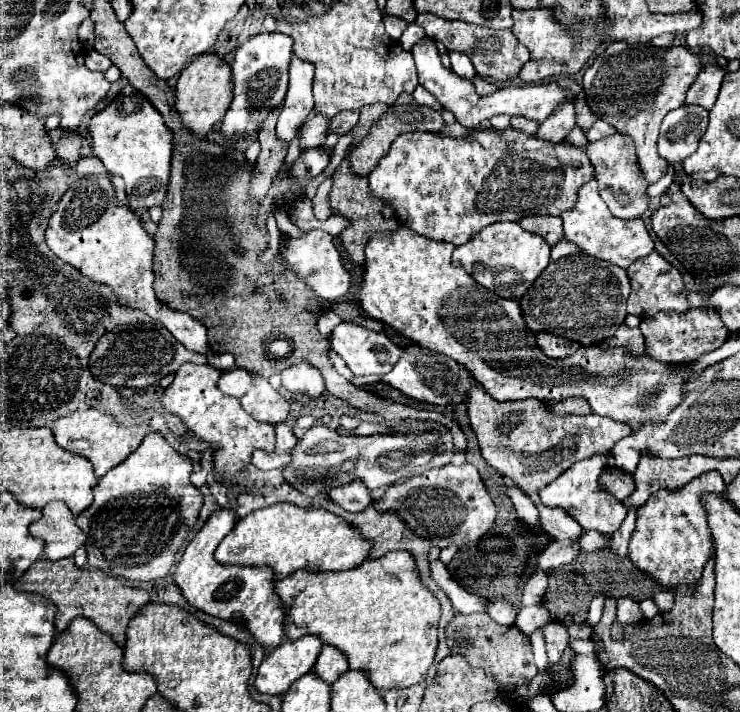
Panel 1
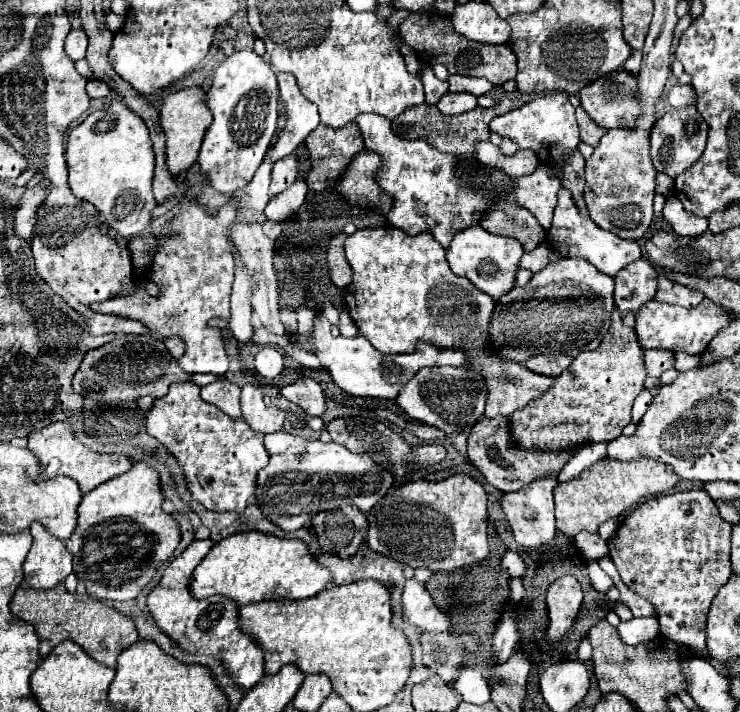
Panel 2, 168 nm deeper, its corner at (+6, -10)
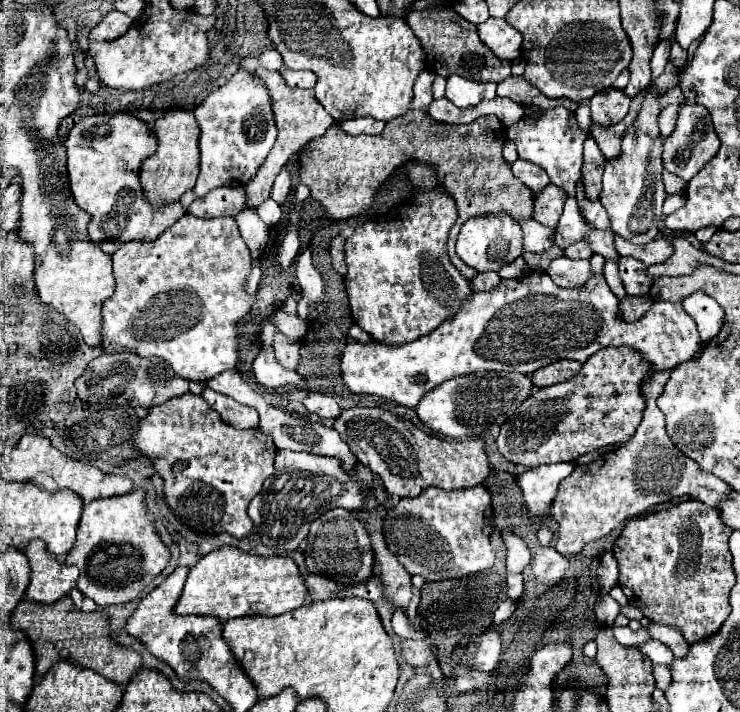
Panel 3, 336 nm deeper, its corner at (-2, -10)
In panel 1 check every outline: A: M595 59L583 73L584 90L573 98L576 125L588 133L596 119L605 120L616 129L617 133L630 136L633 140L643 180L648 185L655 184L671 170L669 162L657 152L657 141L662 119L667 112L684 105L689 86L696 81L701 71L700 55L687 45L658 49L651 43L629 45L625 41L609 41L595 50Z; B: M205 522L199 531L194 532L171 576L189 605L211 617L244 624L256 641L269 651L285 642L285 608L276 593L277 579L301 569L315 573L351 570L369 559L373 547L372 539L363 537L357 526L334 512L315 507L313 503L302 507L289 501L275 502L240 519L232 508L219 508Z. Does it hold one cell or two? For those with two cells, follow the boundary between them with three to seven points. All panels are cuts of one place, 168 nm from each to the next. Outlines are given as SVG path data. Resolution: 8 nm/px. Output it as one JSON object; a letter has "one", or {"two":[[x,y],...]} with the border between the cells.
{"A":{"two":[[583,91],[587,106],[597,118]]},"B":{"two":[[238,518],[216,546],[215,558],[223,564],[267,565],[276,579]]}}

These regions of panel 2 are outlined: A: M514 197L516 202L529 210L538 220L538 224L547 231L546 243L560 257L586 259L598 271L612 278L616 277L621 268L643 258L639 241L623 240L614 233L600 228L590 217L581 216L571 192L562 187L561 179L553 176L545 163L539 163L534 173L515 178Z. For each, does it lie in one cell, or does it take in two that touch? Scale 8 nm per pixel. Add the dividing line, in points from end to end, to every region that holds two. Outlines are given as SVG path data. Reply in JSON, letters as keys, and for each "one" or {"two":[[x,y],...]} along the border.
{"A":{"two":[[561,186],[556,197],[556,205],[552,212],[552,219],[548,230]]}}

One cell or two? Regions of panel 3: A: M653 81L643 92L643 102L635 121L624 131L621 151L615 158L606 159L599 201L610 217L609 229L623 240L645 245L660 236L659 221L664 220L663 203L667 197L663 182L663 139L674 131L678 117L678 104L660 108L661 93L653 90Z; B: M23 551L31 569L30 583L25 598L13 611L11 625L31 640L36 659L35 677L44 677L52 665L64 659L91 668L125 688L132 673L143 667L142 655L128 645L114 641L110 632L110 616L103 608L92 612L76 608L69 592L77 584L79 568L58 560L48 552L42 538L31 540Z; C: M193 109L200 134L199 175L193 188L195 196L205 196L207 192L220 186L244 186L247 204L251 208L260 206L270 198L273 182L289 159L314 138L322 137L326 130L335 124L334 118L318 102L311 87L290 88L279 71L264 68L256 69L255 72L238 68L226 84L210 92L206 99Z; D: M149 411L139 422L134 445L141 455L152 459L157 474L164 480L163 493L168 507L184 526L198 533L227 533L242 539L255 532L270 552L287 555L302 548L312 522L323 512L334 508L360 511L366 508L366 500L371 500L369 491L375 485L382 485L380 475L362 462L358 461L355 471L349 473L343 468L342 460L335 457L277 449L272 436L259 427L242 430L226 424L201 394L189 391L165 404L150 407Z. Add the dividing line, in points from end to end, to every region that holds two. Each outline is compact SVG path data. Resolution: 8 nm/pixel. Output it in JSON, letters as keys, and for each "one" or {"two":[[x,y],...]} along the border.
{"A":{"two":[[661,110],[657,123],[662,139]]},"B":{"two":[[68,595],[64,595],[51,603],[40,603],[25,597]]},"C":{"two":[[256,71],[256,74],[269,90],[275,121],[276,139],[265,160],[244,186]]},"D":{"two":[[277,449],[273,472],[248,504],[247,515],[254,531]]}}

